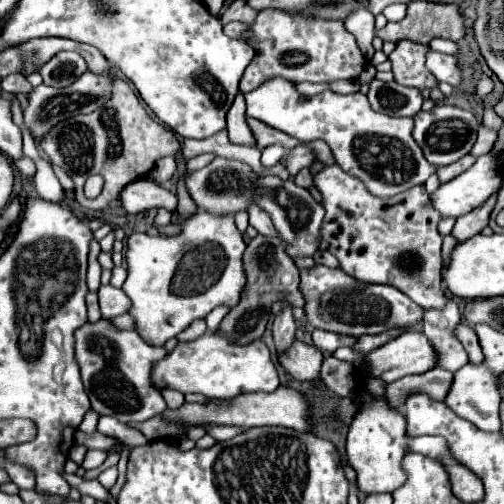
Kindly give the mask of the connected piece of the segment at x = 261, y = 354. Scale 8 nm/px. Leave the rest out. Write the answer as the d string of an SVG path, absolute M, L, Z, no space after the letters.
M208 332L192 342L178 342L166 358L154 362L152 378L164 380L164 388L180 392L198 392L210 400L230 400L238 394L250 392L274 392L278 388L276 364L262 340L254 340L246 346L230 344L224 334Z

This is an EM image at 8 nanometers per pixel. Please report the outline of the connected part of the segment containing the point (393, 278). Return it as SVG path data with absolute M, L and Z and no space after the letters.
M326 166L324 170L320 170L314 176L314 184L324 196L322 206L326 210L326 216L322 224L322 240L330 242L328 252L338 258L340 270L360 282L396 286L424 310L438 310L446 304L446 292L440 280L442 236L436 228L442 216L430 206L430 198L424 186L414 186L392 198L374 198L358 178L352 178L338 166Z

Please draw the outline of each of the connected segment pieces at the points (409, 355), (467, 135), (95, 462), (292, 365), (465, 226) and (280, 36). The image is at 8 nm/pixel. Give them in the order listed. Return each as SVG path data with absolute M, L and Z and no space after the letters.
M406 330L392 338L384 346L366 354L362 362L362 374L366 378L382 378L386 384L410 376L424 374L434 368L436 354L426 336L416 330Z
M440 102L440 104L434 106L434 110L428 110L428 112L420 110L414 116L412 136L418 142L418 146L422 148L424 158L430 164L446 166L446 164L452 164L456 160L460 160L464 154L470 152L472 144L476 142L478 128L480 128L480 122L476 120L476 116L470 110L464 110L464 108L458 108L458 106L450 106L450 104Z
M88 450L81 466L86 470L94 469L100 466L105 461L107 456L108 453L105 451Z
M294 342L286 354L278 354L278 364L298 382L312 382L318 378L322 366L322 352L304 342Z
M492 194L482 206L474 208L470 214L464 214L464 216L460 216L460 218L456 220L456 226L454 226L452 234L456 236L458 242L468 240L468 238L480 234L480 230L488 224L490 212L492 212L492 208L494 208L494 204L496 204L496 196L498 196L498 194Z
M266 8L266 10L258 12L256 20L250 24L246 24L246 22L226 24L224 34L230 38L244 38L256 50L256 56L252 58L252 62L248 64L248 68L244 72L244 78L240 80L242 92L250 92L250 90L258 88L262 82L276 78L276 76L280 76L292 84L296 84L296 82L332 84L338 80L356 80L366 66L366 58L360 54L354 36L344 28L344 22L338 22L338 20L310 20L310 18L286 14L282 10Z

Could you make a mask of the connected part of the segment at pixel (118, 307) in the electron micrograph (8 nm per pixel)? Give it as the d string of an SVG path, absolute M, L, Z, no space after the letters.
M100 286L98 290L98 300L100 300L100 312L104 318L116 318L120 314L127 313L131 306L131 301L120 288L114 286Z

